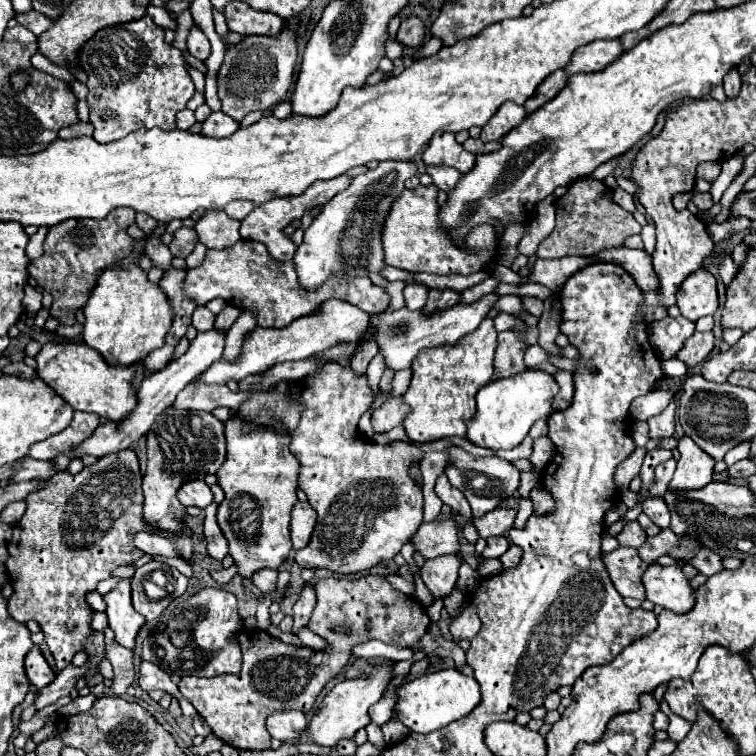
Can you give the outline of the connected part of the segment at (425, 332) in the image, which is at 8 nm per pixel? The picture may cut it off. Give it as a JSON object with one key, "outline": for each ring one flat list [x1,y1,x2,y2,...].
{"outline":[[491,292,473,304,459,302,453,308,447,308,443,312,433,312,433,314,425,314,423,310,409,310,409,308,381,312,381,314,371,316,369,328,365,330,365,336,367,334,375,336,375,342,379,346,379,354,383,356,385,366,397,372,403,368,411,368,411,362,415,360,415,356,423,348,435,348,441,344,455,344,461,336,473,332,481,324,481,320,487,316,487,312,495,306,497,300,499,300,499,294]]}

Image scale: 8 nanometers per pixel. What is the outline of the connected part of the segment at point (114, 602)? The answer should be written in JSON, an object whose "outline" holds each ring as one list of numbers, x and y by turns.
{"outline":[[121,578,119,584,107,592,105,596,105,614,109,618,109,626,115,632,115,640,133,650,135,648,135,636,139,632,139,628,143,626,145,618,135,612,133,604,131,604,131,584,129,578]]}

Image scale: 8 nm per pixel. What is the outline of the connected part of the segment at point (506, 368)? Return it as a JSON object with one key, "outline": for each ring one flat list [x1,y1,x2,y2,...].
{"outline":[[513,330,499,332,499,346,495,352,495,376,509,378,515,376,517,372,523,372,527,368,523,364,525,348,527,346,521,342,517,332]]}

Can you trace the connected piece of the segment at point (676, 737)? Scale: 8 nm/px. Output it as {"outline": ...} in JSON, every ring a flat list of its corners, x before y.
{"outline":[[665,700,661,702,659,709,667,714,669,718,669,728,667,728,669,738,671,738,673,742,681,742,681,740,689,734,689,730,691,730,691,722,687,722,685,718,681,718,681,716,674,714,668,707]]}

